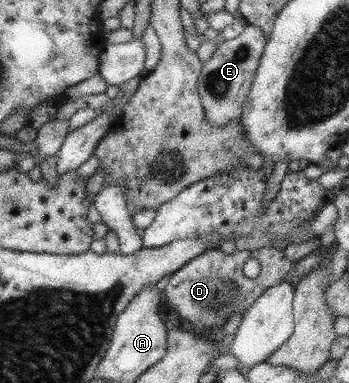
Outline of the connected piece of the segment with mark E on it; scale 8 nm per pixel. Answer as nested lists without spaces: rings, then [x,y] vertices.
[[[247,24],[238,37],[219,43],[209,61],[201,66],[201,73],[197,78],[197,91],[204,108],[204,118],[212,126],[224,126],[232,120],[240,119],[242,104],[252,84],[252,77],[258,68],[266,41],[258,27]]]

